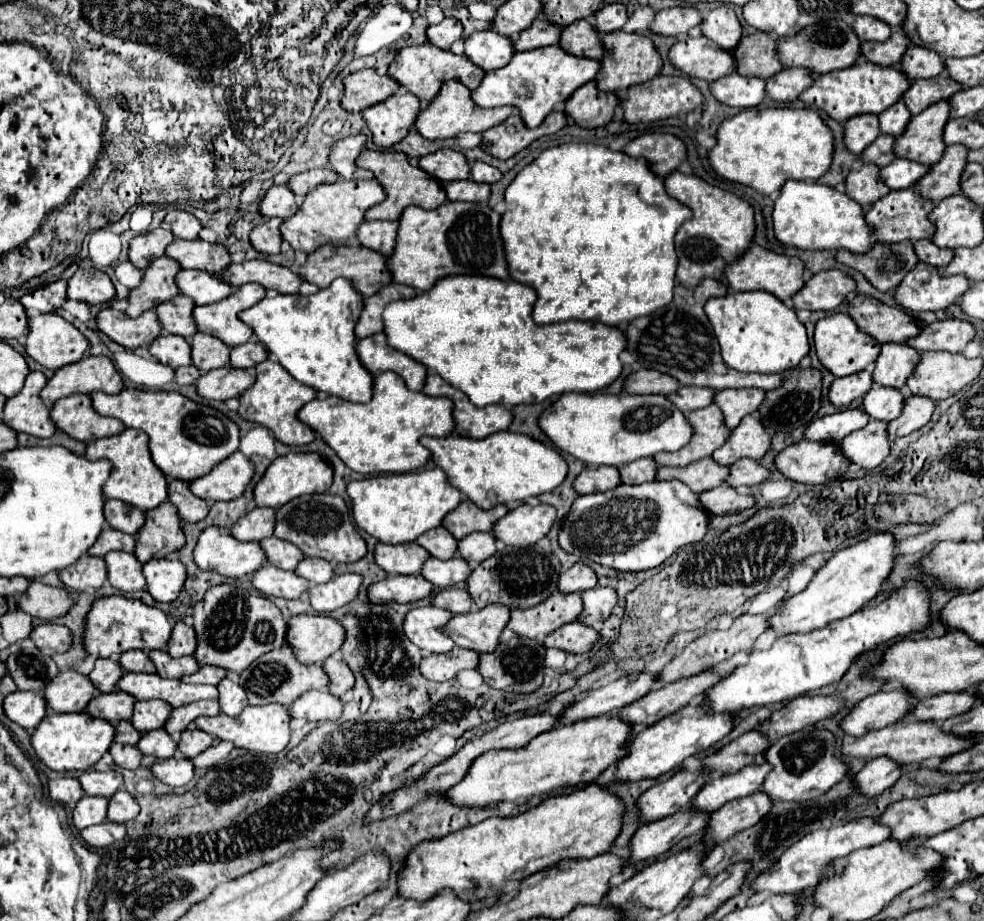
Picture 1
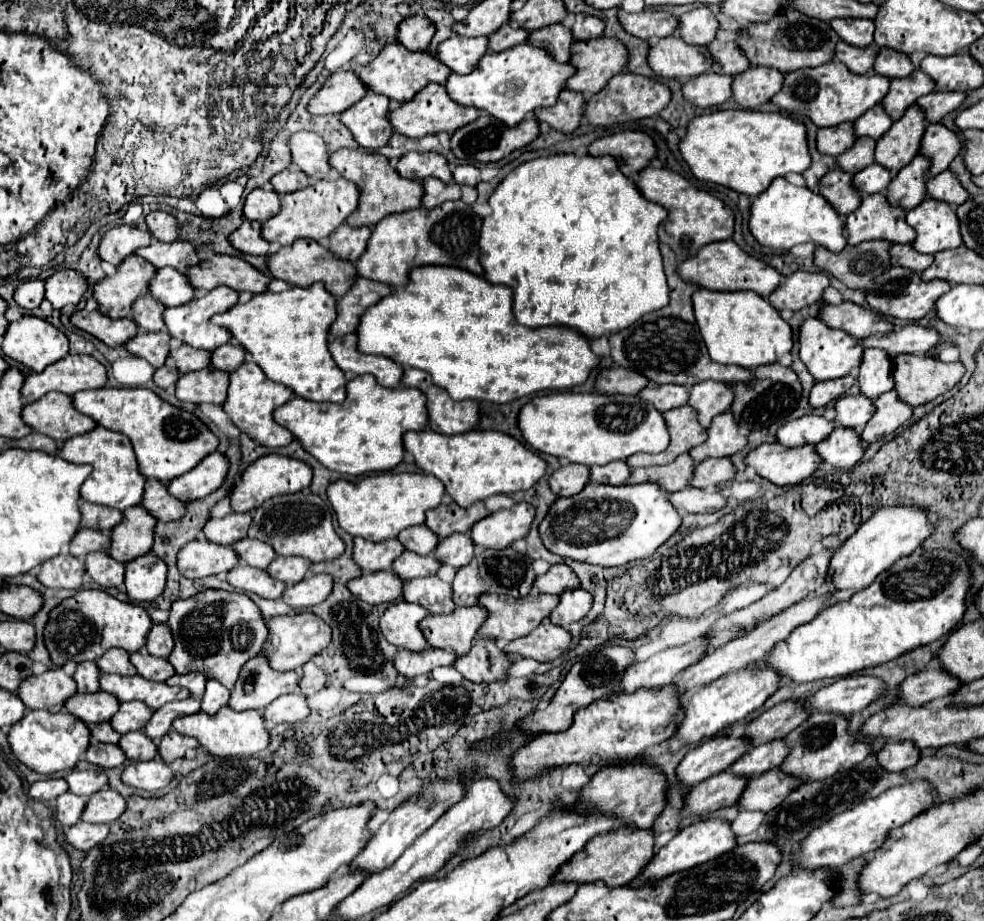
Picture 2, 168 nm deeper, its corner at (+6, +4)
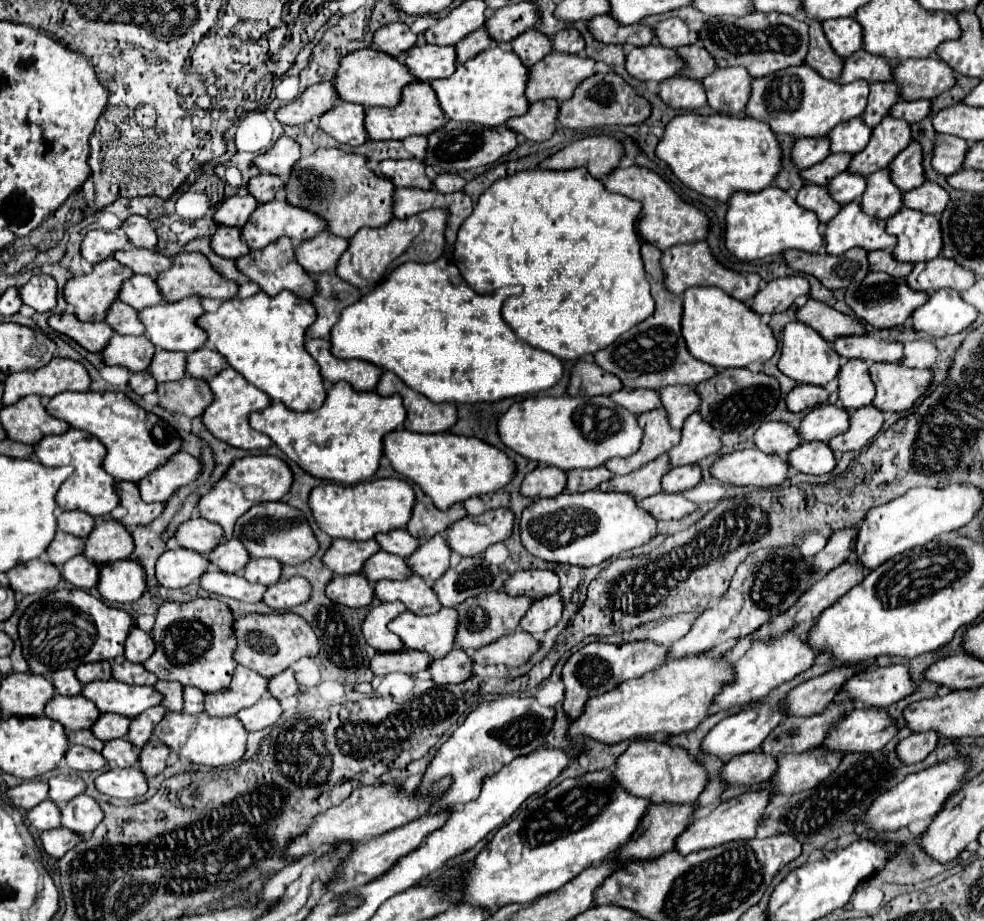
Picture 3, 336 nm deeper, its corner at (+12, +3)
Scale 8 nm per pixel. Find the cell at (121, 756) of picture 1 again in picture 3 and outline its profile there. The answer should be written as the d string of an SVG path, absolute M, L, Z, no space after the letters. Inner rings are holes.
M70 746L66 752L66 762L72 770L102 770L108 762L104 756L88 746Z

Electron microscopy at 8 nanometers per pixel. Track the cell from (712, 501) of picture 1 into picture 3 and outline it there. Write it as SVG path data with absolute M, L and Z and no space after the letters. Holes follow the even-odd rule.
M658 492L656 496L648 496L638 502L646 512L656 516L656 520L678 520L692 512L696 512L696 504L682 494Z

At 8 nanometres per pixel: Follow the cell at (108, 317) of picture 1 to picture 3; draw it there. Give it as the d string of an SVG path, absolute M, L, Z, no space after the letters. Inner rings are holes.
M52 314L48 324L90 352L102 352L114 334L106 322L82 322L74 314Z

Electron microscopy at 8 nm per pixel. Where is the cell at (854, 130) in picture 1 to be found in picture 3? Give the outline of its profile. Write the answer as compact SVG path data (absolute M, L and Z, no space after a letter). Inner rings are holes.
M828 136L818 138L798 138L792 148L794 162L804 170L808 166L814 166L822 162L830 154L830 142Z

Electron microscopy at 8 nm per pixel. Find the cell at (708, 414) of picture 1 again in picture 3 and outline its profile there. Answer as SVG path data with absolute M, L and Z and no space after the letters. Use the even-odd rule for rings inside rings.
M664 408L640 414L638 420L640 420L640 426L644 426L644 446L640 446L640 452L628 456L628 458L608 460L604 466L614 474L628 474L628 472L642 468L644 464L666 454L682 438L682 432L674 430L670 426L668 412Z

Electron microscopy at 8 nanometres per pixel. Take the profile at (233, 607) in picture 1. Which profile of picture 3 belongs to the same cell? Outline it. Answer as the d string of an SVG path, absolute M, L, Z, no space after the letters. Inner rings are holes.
M196 598L190 602L164 602L156 612L152 630L156 652L144 662L144 668L158 676L158 680L176 680L184 686L196 686L204 692L220 692L230 686L236 652L234 614L228 604L214 598Z

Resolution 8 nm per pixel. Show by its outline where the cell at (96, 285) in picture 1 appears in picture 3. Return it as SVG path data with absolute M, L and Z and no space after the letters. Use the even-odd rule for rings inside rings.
M36 274L26 286L20 288L20 296L24 304L32 306L36 312L50 312L52 308L56 308L58 284L48 274Z

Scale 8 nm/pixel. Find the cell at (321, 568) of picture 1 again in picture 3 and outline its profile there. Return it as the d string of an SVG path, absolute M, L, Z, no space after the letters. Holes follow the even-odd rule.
M252 558L242 574L248 582L260 582L266 586L276 584L282 578L282 564L272 558Z

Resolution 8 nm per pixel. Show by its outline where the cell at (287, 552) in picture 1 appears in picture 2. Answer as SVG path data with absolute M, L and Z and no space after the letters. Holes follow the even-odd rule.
M240 539L232 545L232 549L238 553L238 557L248 563L250 567L256 567L256 569L266 569L270 565L270 561L276 557L274 549L266 543L260 543L256 539Z

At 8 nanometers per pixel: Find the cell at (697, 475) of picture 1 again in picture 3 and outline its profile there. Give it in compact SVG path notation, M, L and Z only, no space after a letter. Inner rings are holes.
M660 456L656 460L652 460L652 464L646 464L644 468L624 474L624 476L612 476L612 480L604 482L600 486L600 490L620 490L620 492L630 492L636 496L636 500L642 500L646 496L658 494L662 490L660 480L664 474L668 474L668 470L672 468L672 464L668 462L668 456Z

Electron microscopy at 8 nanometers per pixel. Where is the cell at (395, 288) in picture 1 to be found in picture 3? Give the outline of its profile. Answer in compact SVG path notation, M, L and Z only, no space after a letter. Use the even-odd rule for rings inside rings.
M322 272L316 276L320 292L314 296L314 306L318 312L316 322L308 328L308 338L330 338L334 324L340 320L340 314L346 306L358 302L364 294L360 288L352 286L340 276Z

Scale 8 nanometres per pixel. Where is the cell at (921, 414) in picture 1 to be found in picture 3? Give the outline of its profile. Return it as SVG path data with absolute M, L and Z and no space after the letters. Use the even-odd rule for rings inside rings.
M868 404L864 408L858 408L850 414L850 430L832 438L828 444L834 448L836 454L848 452L848 450L862 450L882 428L884 424L884 412L874 408L874 404Z

